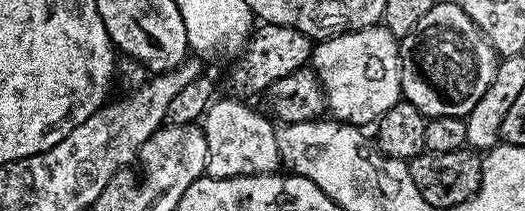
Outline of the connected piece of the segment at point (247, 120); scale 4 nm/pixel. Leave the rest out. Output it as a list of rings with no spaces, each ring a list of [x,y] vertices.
[[[224,98],[210,103],[203,116],[203,130],[207,143],[205,175],[210,179],[230,179],[240,175],[274,174],[282,166],[274,120],[264,114],[261,116],[245,104],[248,102],[240,98]]]

